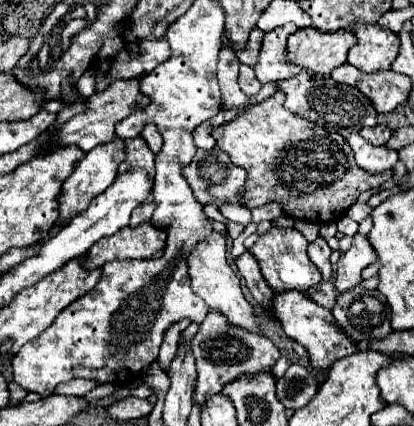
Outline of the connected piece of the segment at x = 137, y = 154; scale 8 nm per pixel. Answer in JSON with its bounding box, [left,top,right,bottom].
[117,137,155,177]

